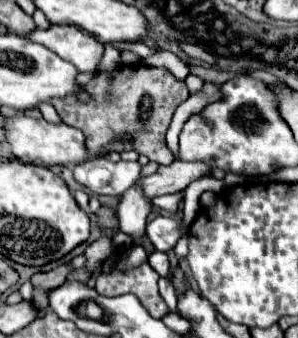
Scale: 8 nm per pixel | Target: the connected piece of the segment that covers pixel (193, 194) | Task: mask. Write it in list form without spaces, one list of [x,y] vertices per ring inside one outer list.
[[[207,177],[207,179],[199,179],[195,183],[191,183],[185,191],[185,207],[183,207],[183,221],[185,221],[185,227],[189,229],[189,223],[191,219],[195,219],[195,213],[199,211],[199,197],[201,193],[205,191],[217,191],[215,187],[223,187],[223,179],[217,179],[217,177]]]

